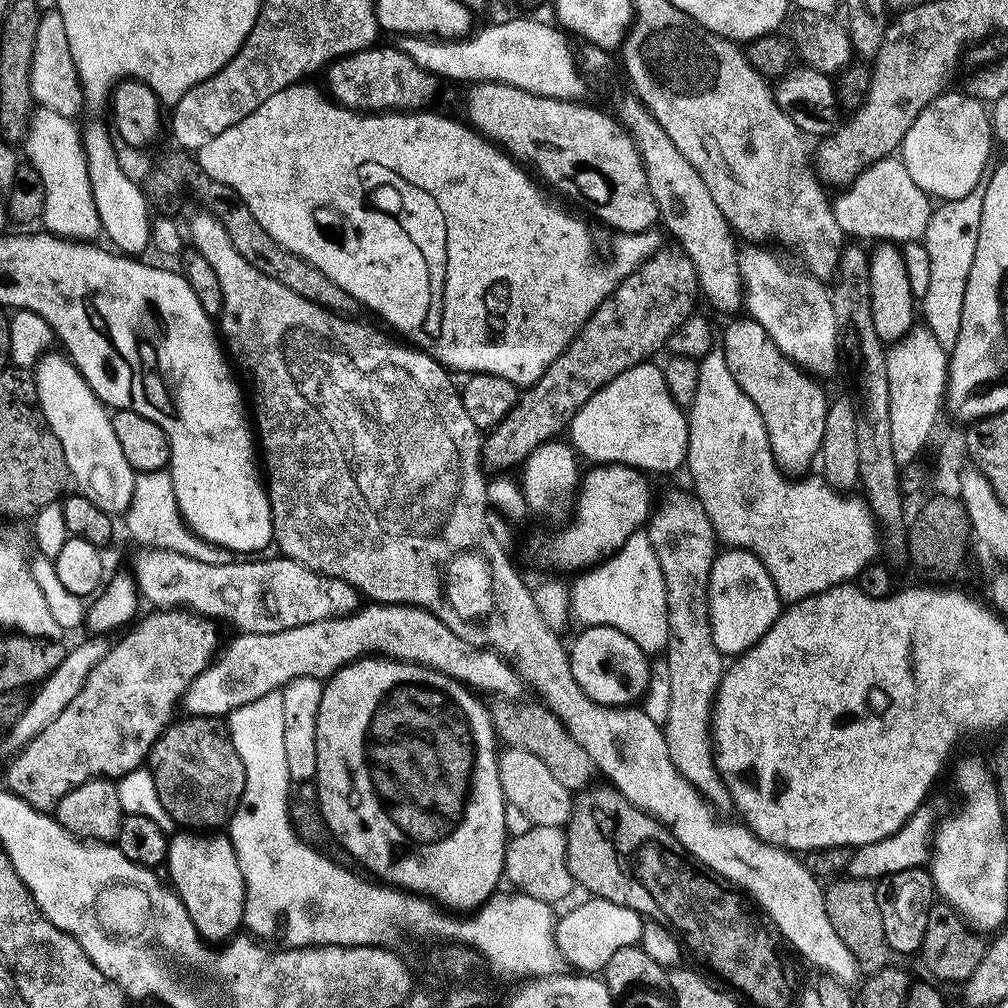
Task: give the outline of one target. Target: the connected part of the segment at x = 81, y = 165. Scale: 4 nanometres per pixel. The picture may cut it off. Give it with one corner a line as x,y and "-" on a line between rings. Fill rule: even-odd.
37,107
28,123
28,132
22,141
27,163
42,179
46,191
41,223
45,231
64,239
86,242
95,239
100,231
100,219
90,190
88,164
85,162
81,129
66,115

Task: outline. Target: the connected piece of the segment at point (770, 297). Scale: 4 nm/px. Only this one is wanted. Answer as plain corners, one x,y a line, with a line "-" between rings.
744,246
739,249
740,274
744,282
743,307
757,320
766,334
792,361
809,373
825,378
840,359
839,336
831,293
816,276
791,268
779,260
768,246

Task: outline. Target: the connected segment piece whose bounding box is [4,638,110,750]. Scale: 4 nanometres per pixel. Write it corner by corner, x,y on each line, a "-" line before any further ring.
87,639
77,648
69,647
64,653
63,662
45,680
40,681
38,687
31,693
26,710
22,710
22,718
18,718
18,722
14,722
11,728
7,729
5,736
8,737
4,740
6,747
19,750
30,743
35,736
42,734
42,730
46,730
46,726
50,726
50,722
54,722
54,718
58,718
58,714
62,714
62,710
66,710
66,706
70,706
71,700
82,690
90,670
94,670
96,663
106,655
110,647
107,639

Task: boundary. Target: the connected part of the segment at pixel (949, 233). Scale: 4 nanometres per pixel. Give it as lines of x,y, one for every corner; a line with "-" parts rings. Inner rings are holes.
993,163
983,168
972,191
953,197
950,202
932,211
930,222
922,237
922,248
928,259
930,281
926,294
920,298
920,310
925,327
937,338
938,344
950,352
958,340
962,322
962,305
966,292
966,280
973,265
974,251
977,249
978,232
981,230
982,205
986,198
989,178
995,168

